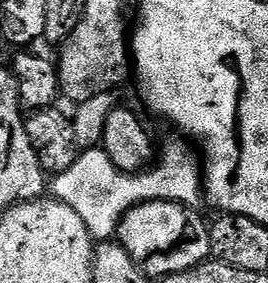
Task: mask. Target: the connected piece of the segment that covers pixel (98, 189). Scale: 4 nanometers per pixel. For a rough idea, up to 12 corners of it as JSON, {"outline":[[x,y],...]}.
{"outline":[[184,138],[128,175],[82,150],[52,176],[52,198],[94,241],[150,199],[197,205],[203,167]]}

